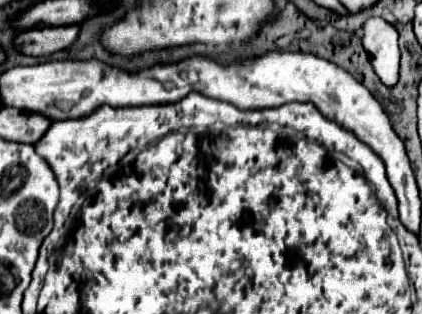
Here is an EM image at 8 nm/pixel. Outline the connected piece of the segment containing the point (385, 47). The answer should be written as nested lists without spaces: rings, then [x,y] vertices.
[[[368,18],[368,22],[364,24],[362,44],[382,84],[386,84],[388,88],[396,86],[400,70],[400,48],[396,28],[384,22],[382,18]]]

